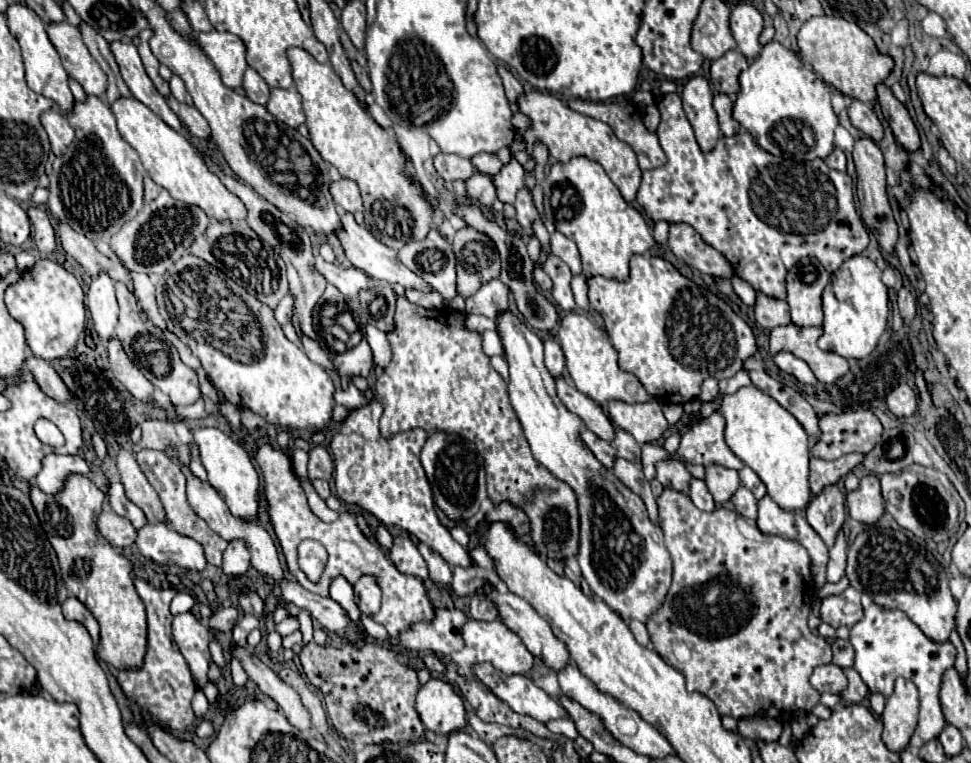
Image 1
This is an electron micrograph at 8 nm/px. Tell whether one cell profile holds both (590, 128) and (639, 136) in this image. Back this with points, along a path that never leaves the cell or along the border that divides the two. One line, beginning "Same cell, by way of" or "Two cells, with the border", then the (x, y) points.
Two cells, with the border (566, 101), (567, 106), (572, 111), (607, 123), (620, 141), (624, 141), (624, 143), (632, 147), (638, 158), (640, 169), (643, 172)

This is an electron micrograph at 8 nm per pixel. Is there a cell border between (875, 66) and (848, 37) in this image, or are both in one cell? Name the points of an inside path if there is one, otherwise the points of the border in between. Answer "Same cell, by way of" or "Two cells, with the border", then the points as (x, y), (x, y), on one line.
Same cell, by way of (858, 55)

